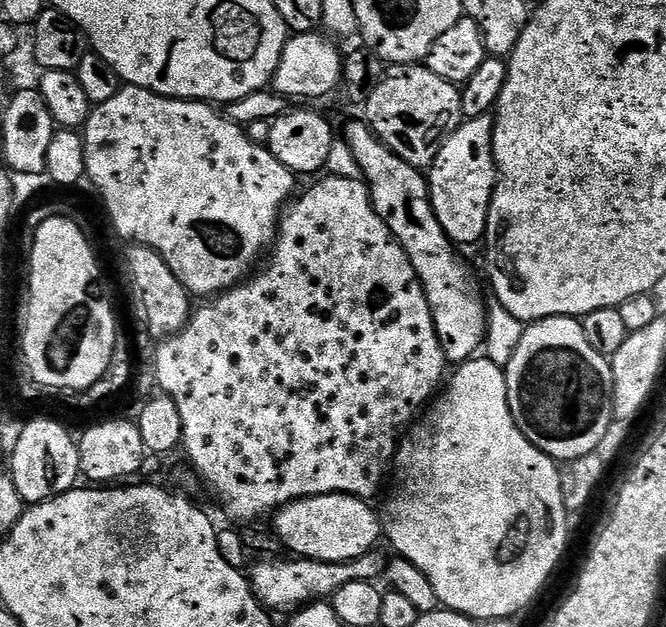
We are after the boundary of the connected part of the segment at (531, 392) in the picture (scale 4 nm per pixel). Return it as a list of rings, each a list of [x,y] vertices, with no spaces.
[[[555,316],[529,323],[518,348],[504,368],[504,377],[510,414],[518,430],[522,430],[528,441],[551,460],[567,462],[590,454],[590,450],[594,450],[594,446],[598,446],[598,442],[606,438],[609,428],[613,427],[613,382],[609,357],[598,354],[598,350],[590,346],[583,323],[575,316]]]

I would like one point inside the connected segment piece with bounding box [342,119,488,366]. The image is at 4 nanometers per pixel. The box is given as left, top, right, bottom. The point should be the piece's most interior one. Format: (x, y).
(400, 197)

